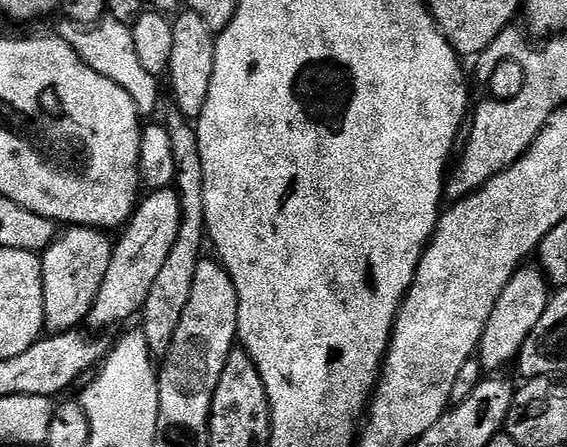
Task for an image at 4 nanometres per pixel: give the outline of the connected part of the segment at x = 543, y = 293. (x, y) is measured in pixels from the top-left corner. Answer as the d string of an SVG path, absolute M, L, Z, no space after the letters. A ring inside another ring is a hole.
M521 268L513 274L506 284L502 296L494 304L494 312L490 312L490 320L486 320L486 328L480 337L478 361L485 371L500 372L503 366L517 361L522 344L534 332L534 324L542 320L542 312L546 312L550 297L550 283L544 276L543 270Z

